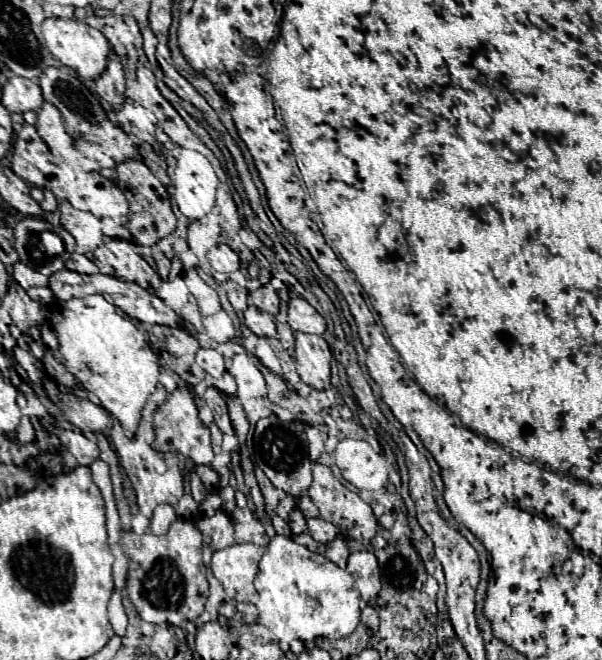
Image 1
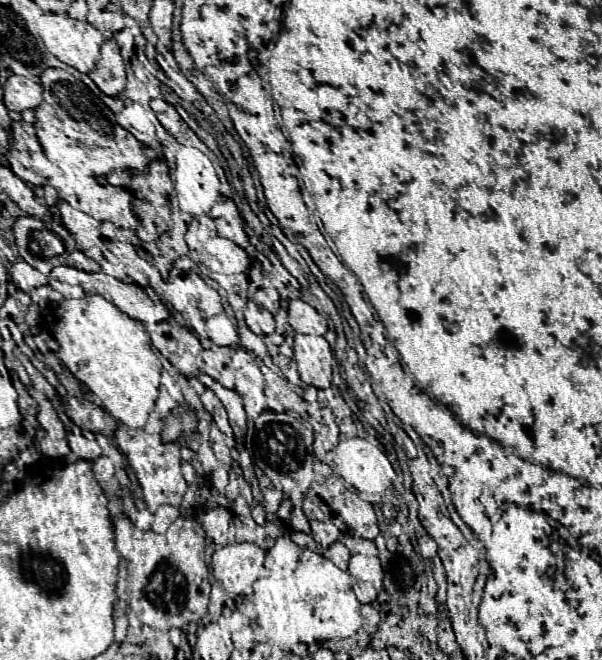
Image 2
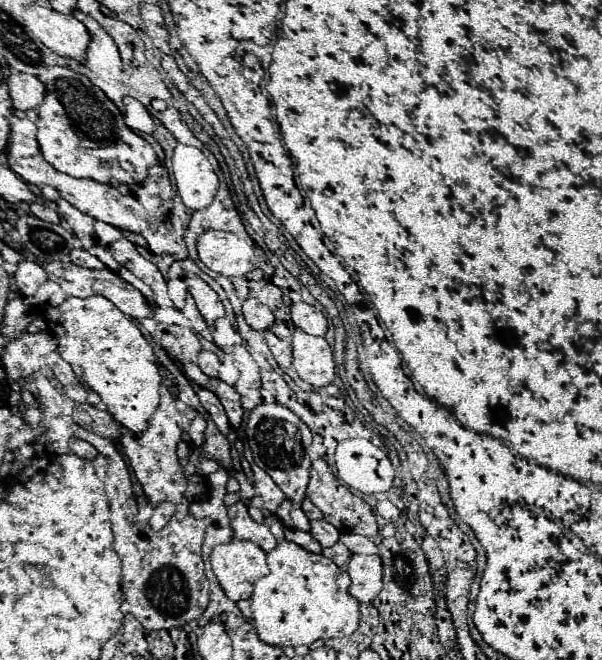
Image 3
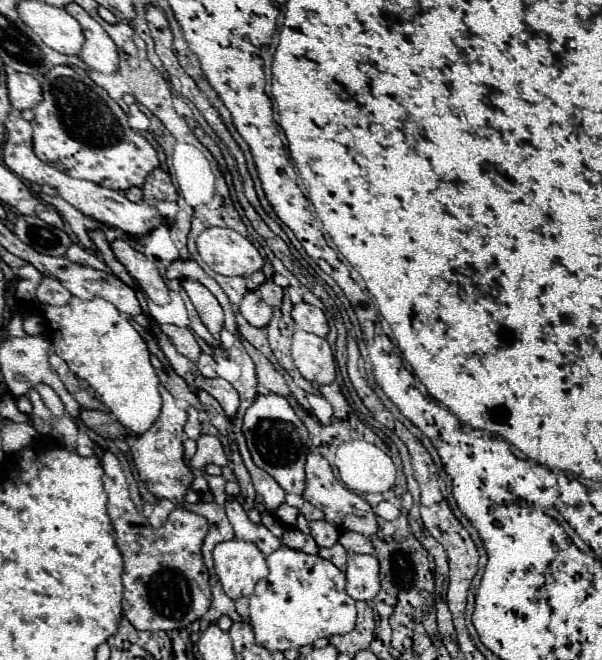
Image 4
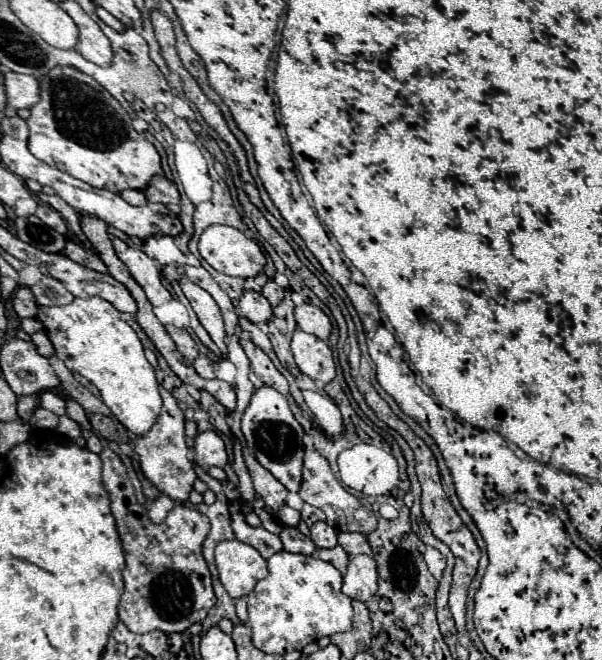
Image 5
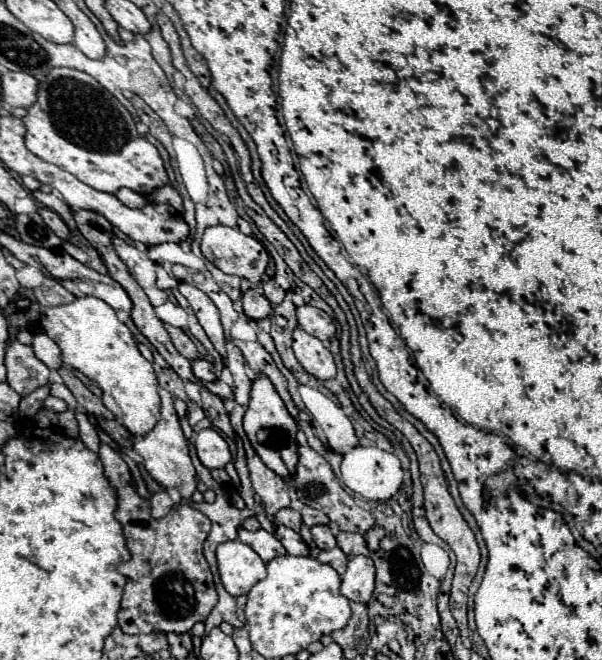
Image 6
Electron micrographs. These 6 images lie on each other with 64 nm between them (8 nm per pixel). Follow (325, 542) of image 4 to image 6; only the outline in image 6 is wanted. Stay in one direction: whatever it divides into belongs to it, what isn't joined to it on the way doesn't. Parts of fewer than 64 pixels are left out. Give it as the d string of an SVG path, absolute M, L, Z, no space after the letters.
M312 526L312 540L316 542L316 546L320 550L328 550L328 548L334 548L336 546L336 538L332 534L332 530L328 526Z

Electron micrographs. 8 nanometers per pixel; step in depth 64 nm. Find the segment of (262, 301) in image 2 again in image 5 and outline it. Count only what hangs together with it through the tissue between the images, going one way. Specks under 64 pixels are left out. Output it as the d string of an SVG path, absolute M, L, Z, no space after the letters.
M268 280L268 282L262 286L262 294L264 294L264 298L266 298L272 306L280 304L280 300L284 298L284 290L282 290L280 286L276 286L274 280Z

